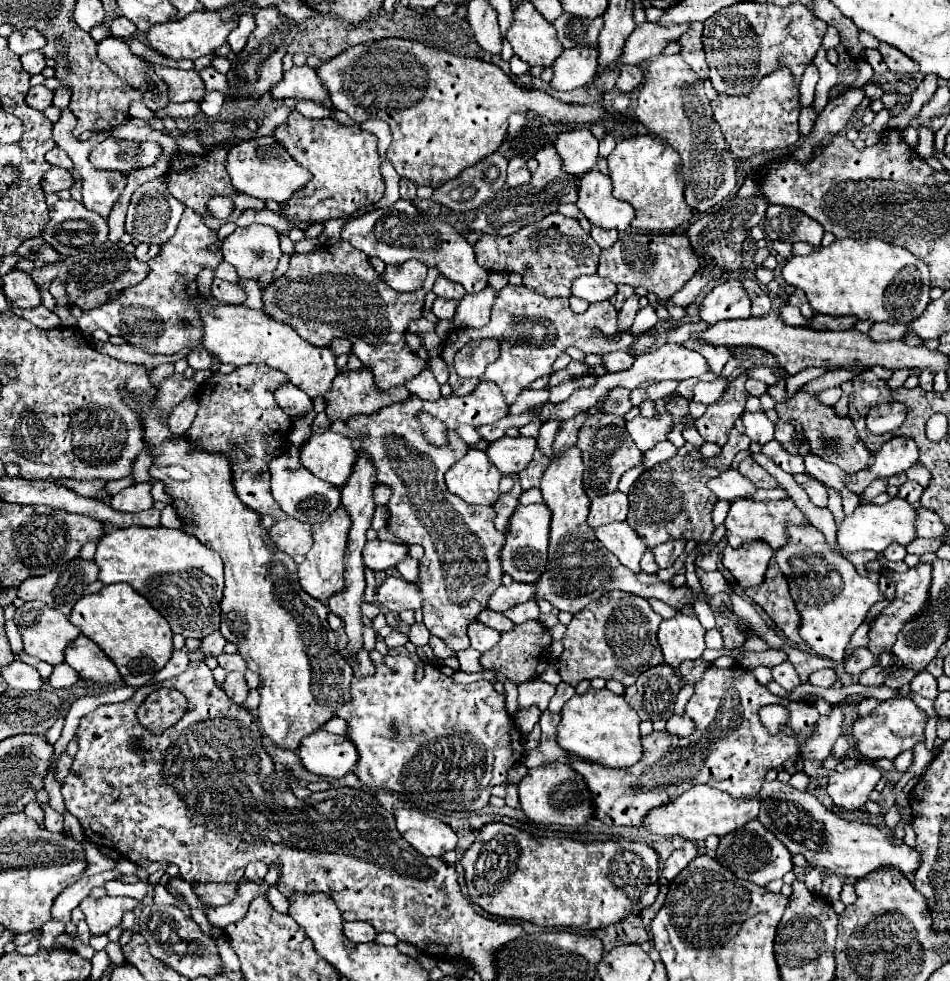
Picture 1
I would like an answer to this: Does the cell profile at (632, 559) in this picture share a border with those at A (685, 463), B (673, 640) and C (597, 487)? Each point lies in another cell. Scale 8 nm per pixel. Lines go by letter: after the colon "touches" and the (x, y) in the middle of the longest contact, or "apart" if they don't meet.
A: touches (637, 534)
B: apart
C: apart

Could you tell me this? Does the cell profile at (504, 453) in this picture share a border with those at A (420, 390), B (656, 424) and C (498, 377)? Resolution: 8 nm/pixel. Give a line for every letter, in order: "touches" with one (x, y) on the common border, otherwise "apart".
A: apart
B: apart
C: apart

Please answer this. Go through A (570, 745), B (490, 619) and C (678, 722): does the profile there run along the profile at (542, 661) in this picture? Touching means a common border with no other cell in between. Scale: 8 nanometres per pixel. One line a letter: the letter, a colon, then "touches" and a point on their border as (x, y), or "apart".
A: apart
B: touches (508, 631)
C: apart

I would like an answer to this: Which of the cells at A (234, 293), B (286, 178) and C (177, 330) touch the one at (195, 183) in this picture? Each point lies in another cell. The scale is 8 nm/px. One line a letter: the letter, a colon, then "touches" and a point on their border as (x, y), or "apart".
A: apart
B: touches (232, 183)
C: touches (195, 211)

